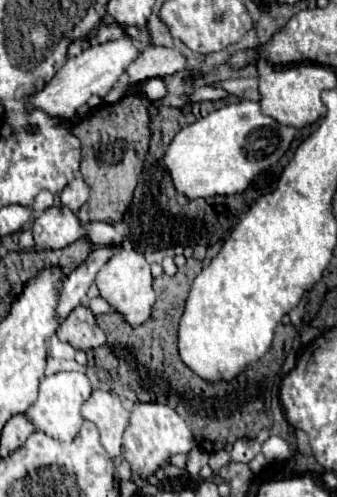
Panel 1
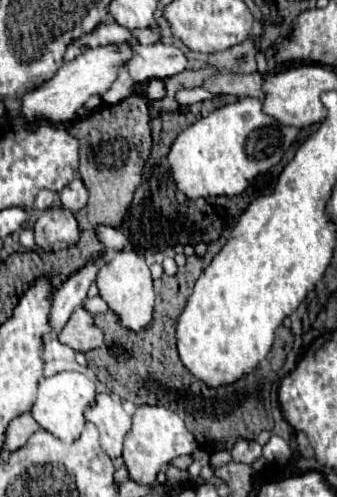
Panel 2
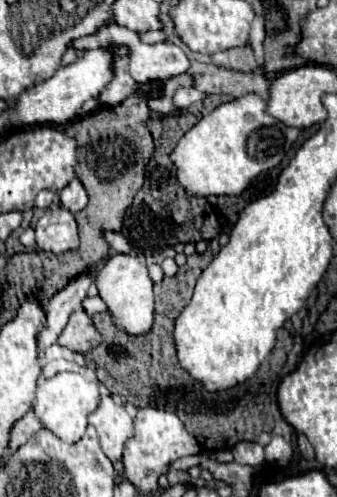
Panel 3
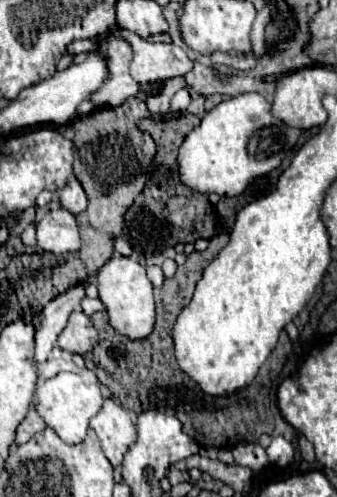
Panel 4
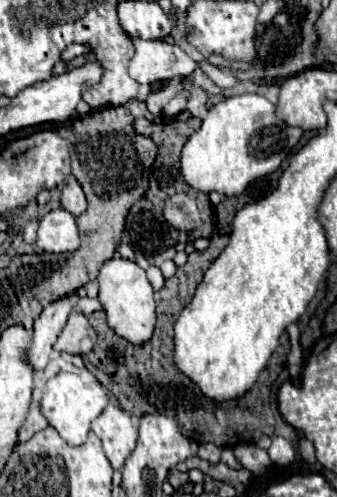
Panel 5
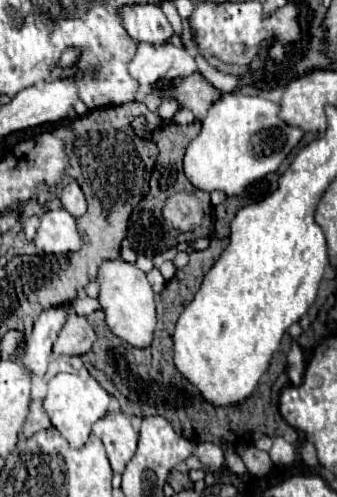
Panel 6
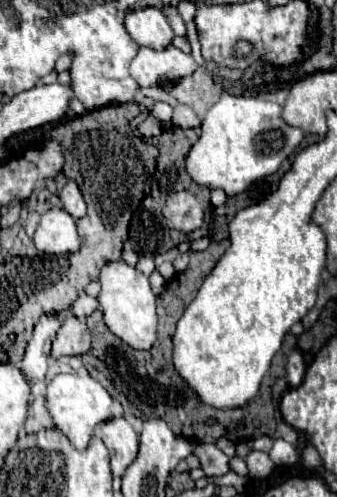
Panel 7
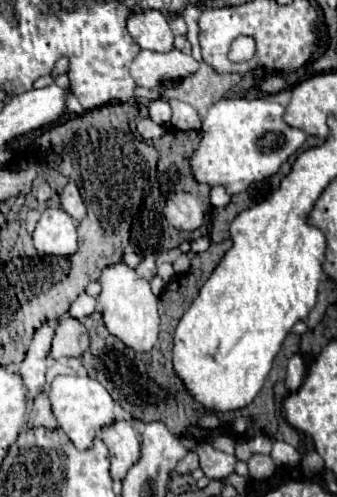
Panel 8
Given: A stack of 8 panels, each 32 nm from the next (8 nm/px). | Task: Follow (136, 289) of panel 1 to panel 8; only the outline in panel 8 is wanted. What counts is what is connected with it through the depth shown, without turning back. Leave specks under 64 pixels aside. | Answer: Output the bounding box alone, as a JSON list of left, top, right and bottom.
[98,262,160,352]

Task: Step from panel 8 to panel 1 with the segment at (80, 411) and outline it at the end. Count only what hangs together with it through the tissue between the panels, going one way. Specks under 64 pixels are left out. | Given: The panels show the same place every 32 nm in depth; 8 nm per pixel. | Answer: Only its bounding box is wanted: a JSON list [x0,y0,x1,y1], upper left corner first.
[26,372,92,442]

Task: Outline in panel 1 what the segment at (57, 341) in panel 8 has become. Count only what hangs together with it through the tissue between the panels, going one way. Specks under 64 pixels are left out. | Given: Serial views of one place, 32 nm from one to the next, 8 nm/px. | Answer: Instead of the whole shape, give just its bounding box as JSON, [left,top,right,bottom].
[58,306,106,350]

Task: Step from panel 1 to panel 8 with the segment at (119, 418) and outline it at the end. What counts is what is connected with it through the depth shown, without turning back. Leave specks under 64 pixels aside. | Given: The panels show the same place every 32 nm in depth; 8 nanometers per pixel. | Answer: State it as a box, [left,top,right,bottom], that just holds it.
[100,422,140,480]

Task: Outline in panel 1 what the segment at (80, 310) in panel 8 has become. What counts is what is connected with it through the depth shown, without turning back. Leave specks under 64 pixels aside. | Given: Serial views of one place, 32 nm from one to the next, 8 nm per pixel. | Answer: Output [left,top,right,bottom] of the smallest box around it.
[88,296,112,316]

